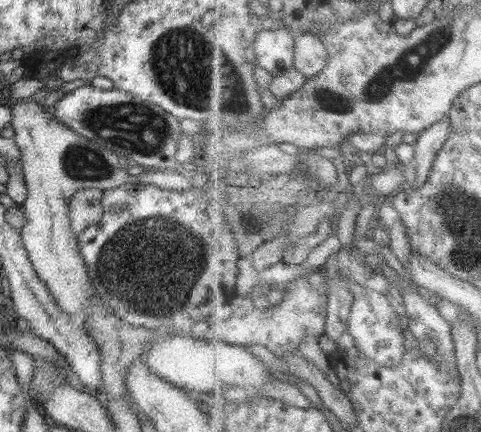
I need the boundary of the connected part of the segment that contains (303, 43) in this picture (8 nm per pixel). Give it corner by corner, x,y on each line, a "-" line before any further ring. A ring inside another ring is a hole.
301,34
296,37
296,67
308,77
321,74
328,65
330,52
322,37

